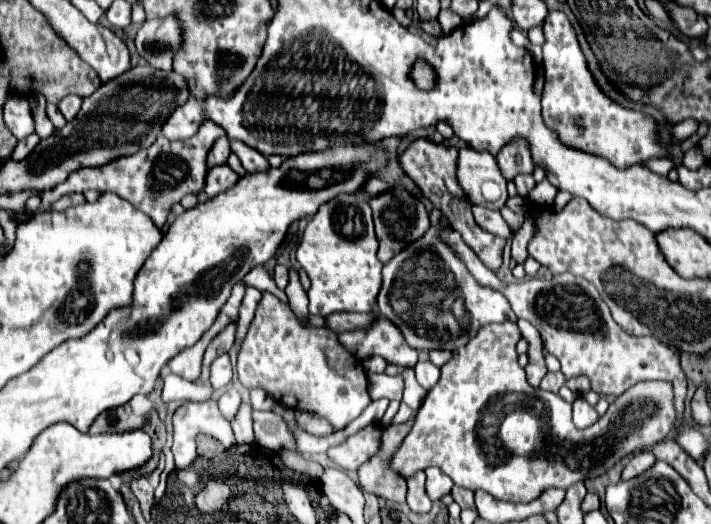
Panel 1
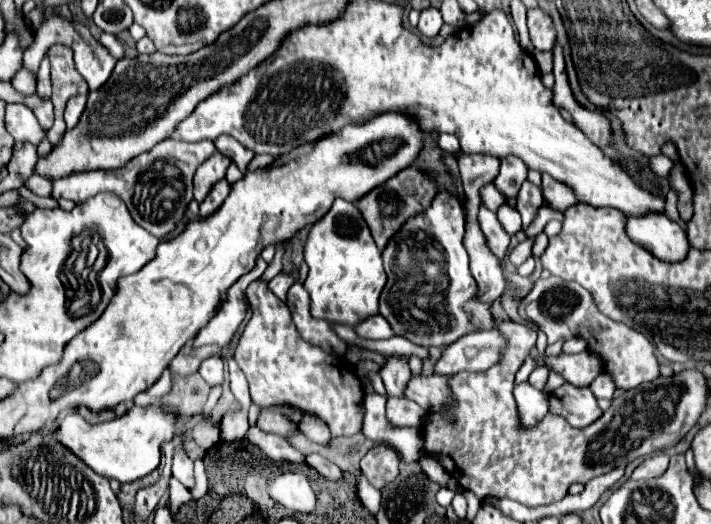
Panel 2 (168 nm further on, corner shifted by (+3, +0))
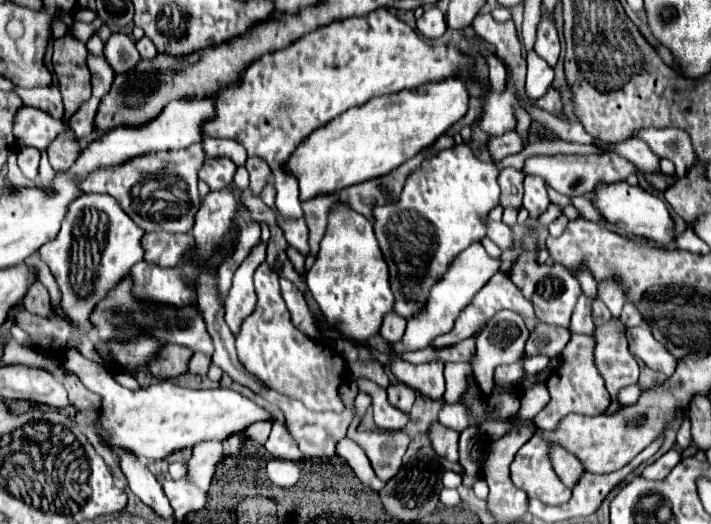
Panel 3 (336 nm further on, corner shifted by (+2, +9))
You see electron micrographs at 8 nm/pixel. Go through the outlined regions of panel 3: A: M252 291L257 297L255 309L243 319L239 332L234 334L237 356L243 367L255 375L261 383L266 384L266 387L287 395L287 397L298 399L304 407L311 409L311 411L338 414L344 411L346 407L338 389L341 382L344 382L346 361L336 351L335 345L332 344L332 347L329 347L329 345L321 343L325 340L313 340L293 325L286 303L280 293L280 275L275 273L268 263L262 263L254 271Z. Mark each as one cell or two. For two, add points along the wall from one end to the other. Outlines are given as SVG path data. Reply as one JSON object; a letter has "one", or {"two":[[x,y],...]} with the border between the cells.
{"A":"one"}

